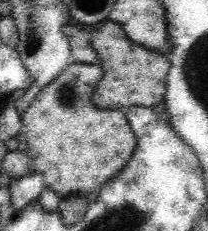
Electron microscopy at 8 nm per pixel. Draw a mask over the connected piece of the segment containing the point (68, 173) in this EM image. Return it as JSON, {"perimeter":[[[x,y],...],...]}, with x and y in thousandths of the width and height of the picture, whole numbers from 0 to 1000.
{"perimeter":[[[341,268],[264,351],[197,377],[139,472],[101,489],[106,554],[82,584],[87,654],[139,680],[139,732],[159,749],[207,749],[216,801],[284,844],[389,835],[389,848],[457,870],[486,801],[524,784],[543,758],[563,758],[649,654],[659,593],[620,550],[611,506],[572,472],[476,472],[438,437],[447,377],[486,351],[486,333],[495,333],[486,281]]]}

